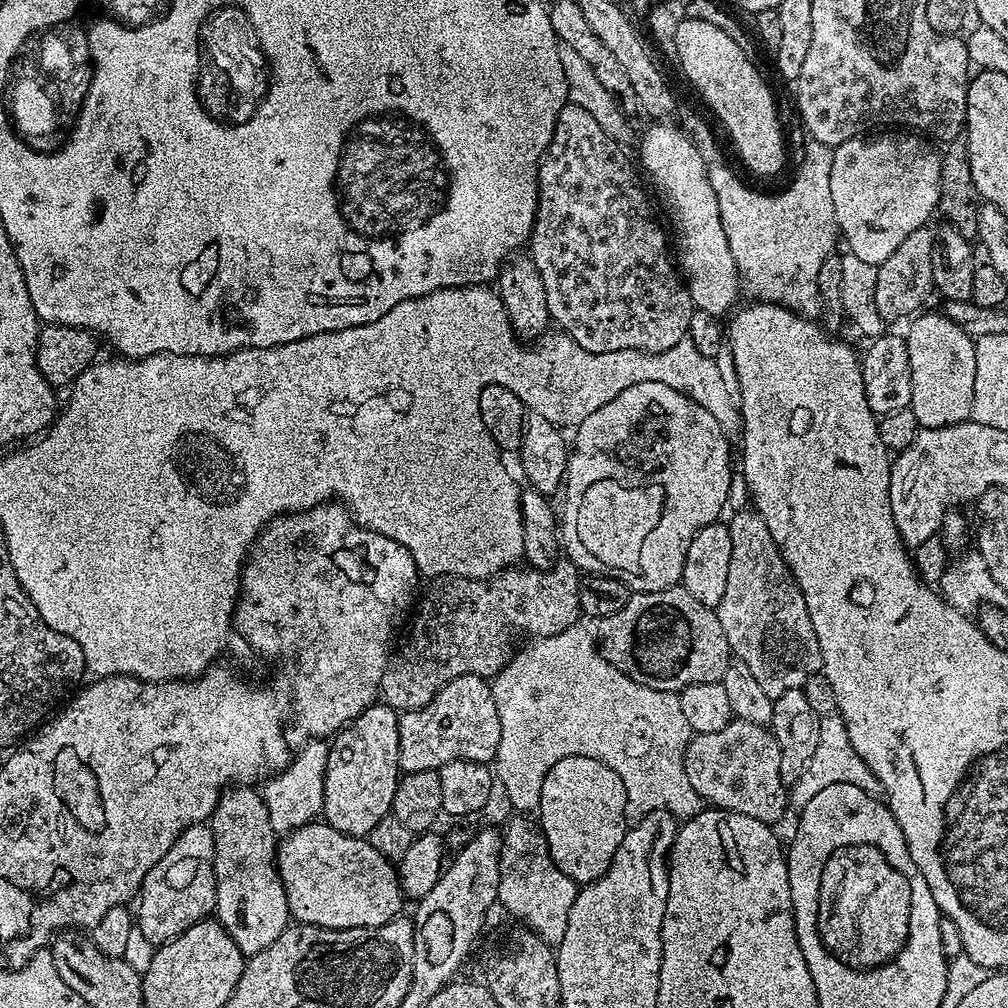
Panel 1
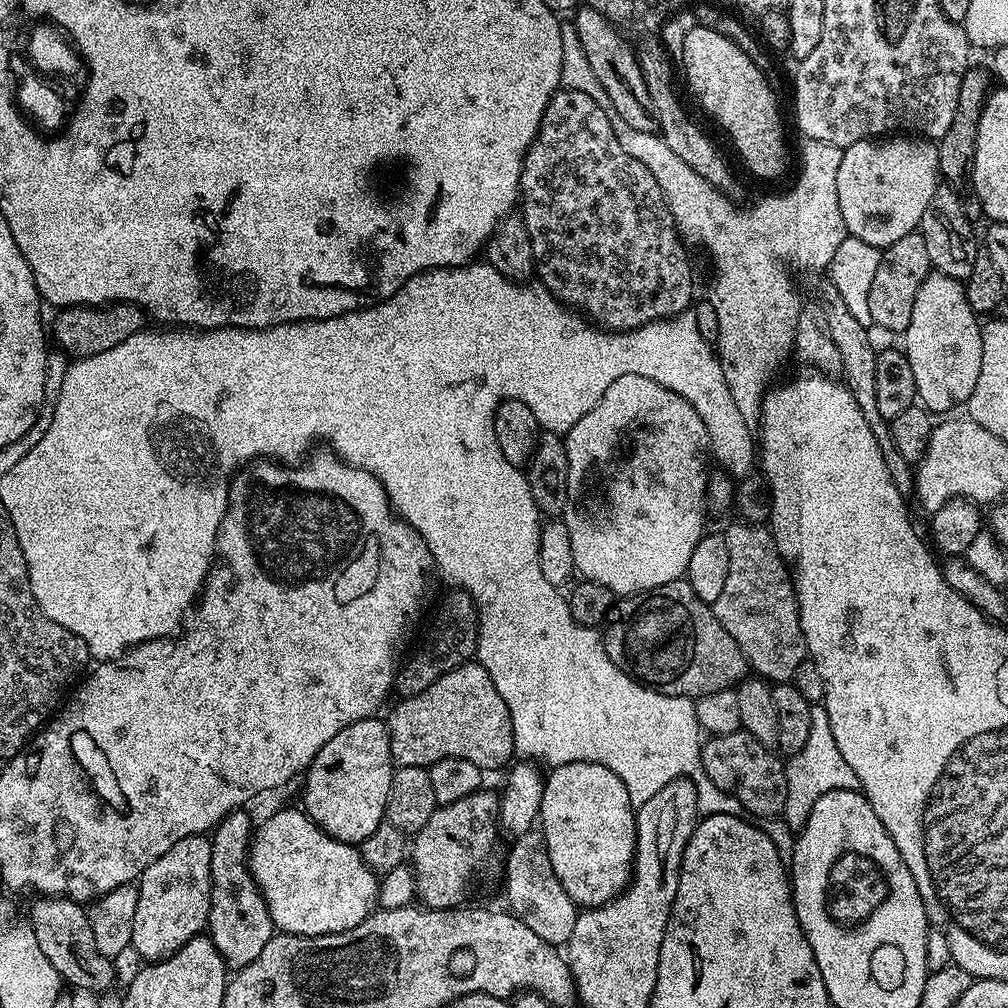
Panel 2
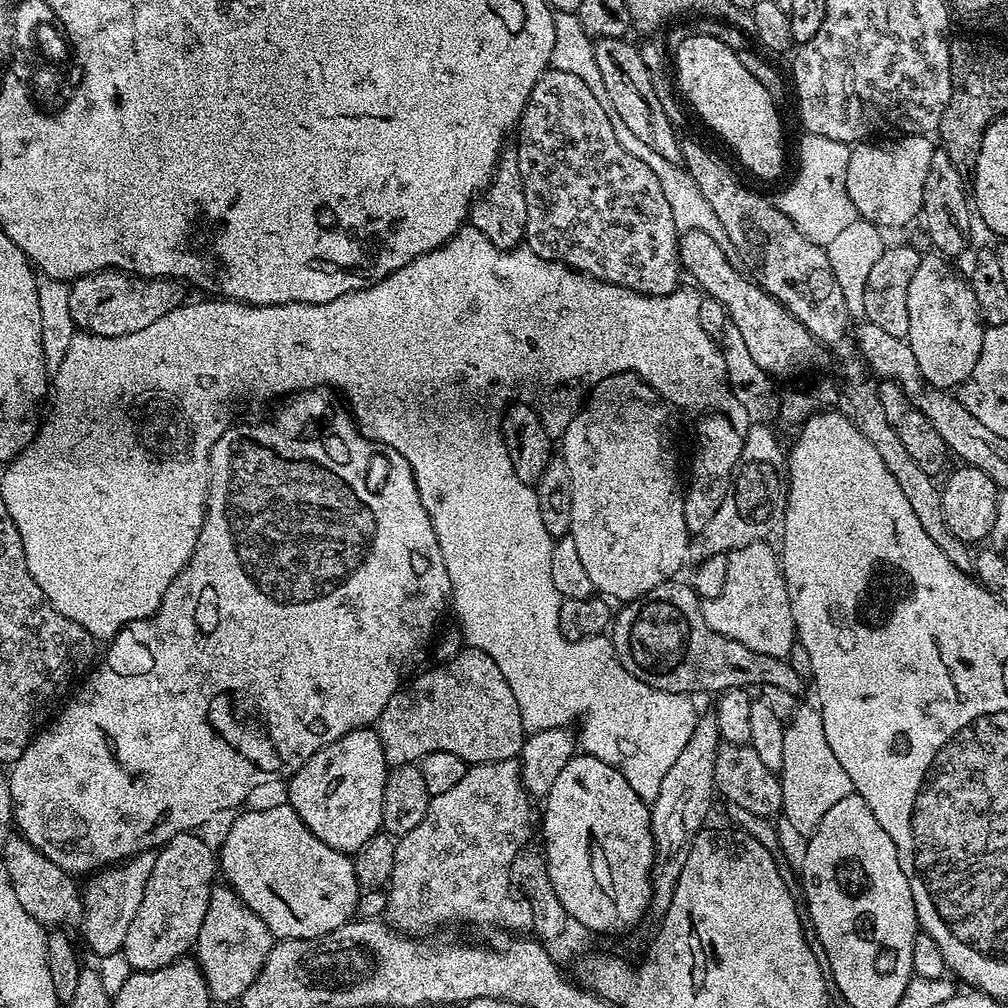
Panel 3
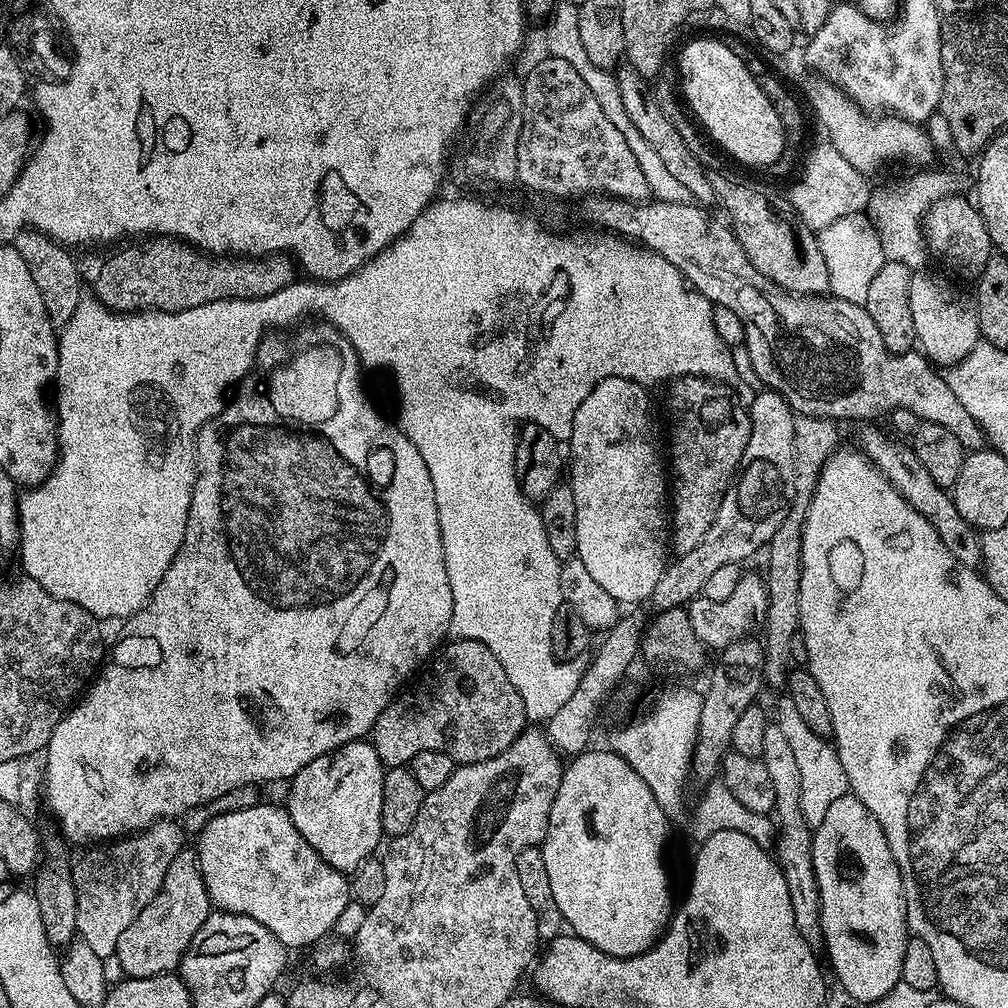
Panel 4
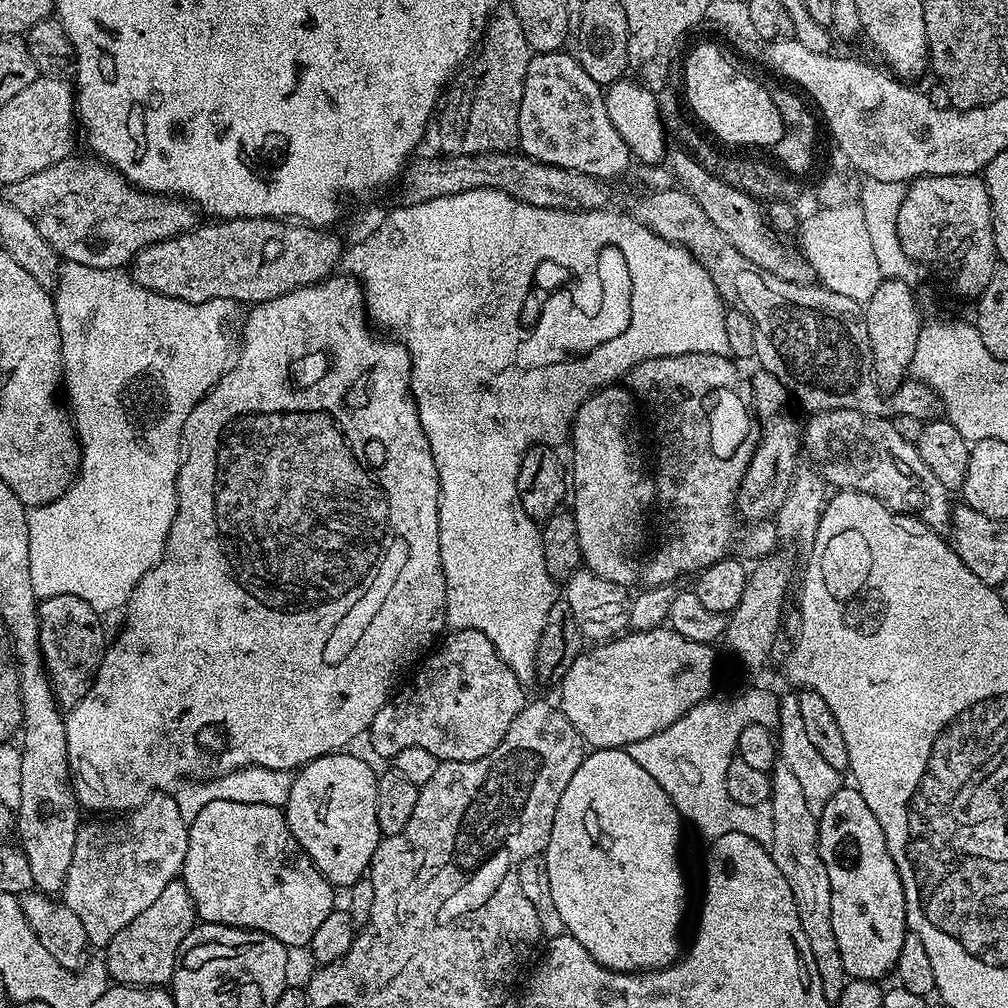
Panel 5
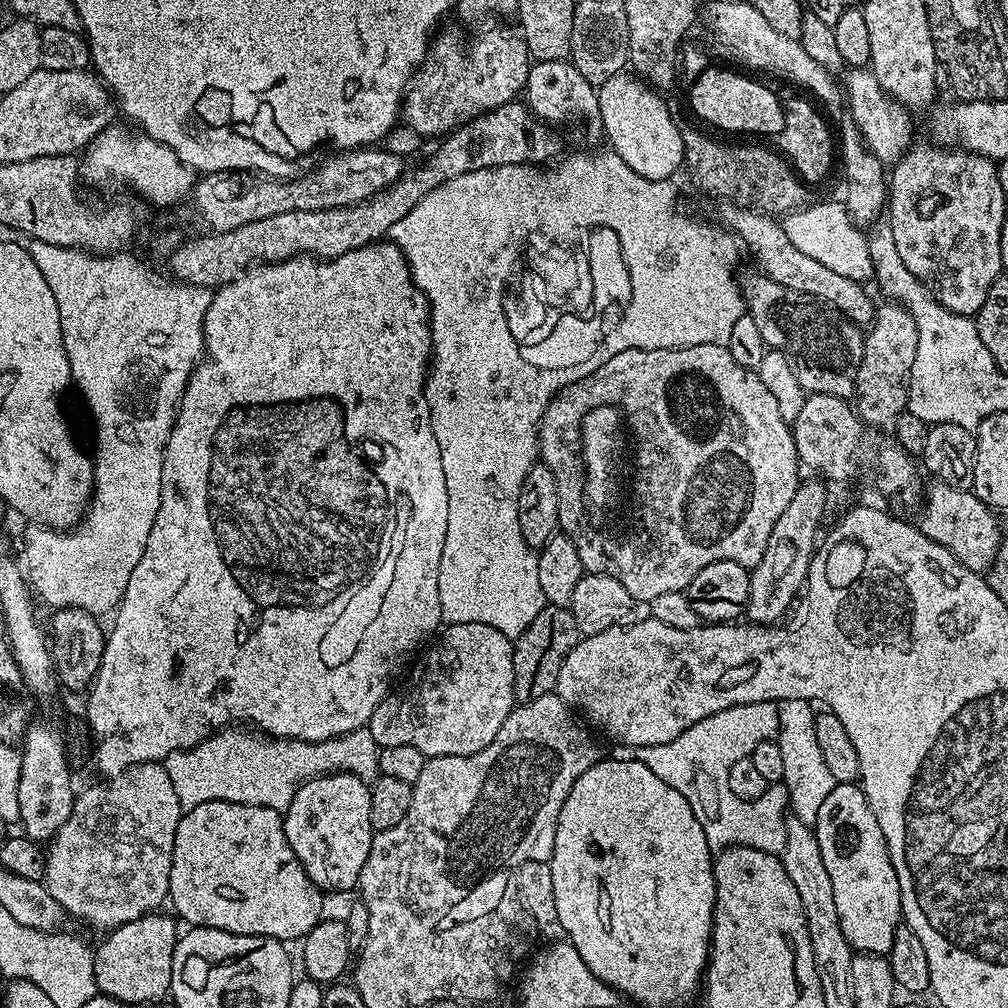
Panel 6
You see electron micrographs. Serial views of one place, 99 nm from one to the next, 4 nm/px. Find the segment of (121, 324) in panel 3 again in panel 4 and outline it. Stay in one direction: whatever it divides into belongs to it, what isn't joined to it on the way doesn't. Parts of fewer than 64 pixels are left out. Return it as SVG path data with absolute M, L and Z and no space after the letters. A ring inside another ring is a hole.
M170 236L133 244L133 248L114 253L97 270L92 284L95 299L112 312L181 312L215 300L266 298L290 286L298 276L297 265L288 254L255 258L209 254Z

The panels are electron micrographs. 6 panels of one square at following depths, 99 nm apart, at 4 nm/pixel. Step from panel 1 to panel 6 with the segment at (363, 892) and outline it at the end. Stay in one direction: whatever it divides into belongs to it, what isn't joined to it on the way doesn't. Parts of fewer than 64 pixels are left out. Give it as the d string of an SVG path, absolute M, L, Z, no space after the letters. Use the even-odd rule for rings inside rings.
M215 800L214 802L202 802L202 806L194 806L194 810L183 813L178 822L178 834L174 834L174 858L170 862L170 886L168 887L168 900L170 904L176 907L175 915L179 917L181 921L185 920L185 925L194 928L213 928L214 930L226 930L230 934L242 934L243 936L269 936L275 940L283 940L285 942L291 942L291 940L299 941L310 930L314 930L314 926L325 915L324 912L324 899L326 899L325 893L316 885L316 883L309 878L306 874L306 870L302 866L302 862L298 862L298 858L294 854L294 850L290 846L290 842L286 838L284 833L284 817L281 812L274 810L273 808L267 808L266 806L250 806L249 804L239 804L238 802L222 802L221 800Z

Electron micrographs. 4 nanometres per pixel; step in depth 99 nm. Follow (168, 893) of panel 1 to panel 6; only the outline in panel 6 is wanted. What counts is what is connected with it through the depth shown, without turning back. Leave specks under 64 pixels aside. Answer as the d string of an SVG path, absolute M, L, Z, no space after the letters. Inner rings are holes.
M154 911L120 924L105 935L108 937L100 945L95 945L93 970L99 995L140 1006L152 1004L163 996L165 999L171 993L172 955L178 939L177 921L171 915L160 915L159 911Z

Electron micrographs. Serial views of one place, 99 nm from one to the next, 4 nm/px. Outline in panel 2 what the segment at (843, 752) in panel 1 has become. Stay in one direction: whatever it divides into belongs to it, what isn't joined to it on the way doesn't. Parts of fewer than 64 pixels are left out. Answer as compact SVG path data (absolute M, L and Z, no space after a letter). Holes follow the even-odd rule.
M813 707L810 714L810 734L806 734L806 742L787 757L784 773L786 774L786 802L784 803L782 820L785 820L793 830L804 827L814 802L818 802L818 798L822 798L822 794L826 794L830 790L856 790L860 788L858 774L854 774L854 770L850 770L846 758L838 751L834 733L830 731L827 707Z

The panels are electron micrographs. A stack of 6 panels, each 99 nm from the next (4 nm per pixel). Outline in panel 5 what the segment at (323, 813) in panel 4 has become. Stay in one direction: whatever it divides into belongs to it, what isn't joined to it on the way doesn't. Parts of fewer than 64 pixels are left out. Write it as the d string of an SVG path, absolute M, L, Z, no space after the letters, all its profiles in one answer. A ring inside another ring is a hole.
M352 750L331 752L314 758L292 777L290 798L283 809L288 828L302 846L302 850L314 862L314 866L333 886L351 886L367 873L374 850L380 844L382 835L377 819L378 772L371 768Z

